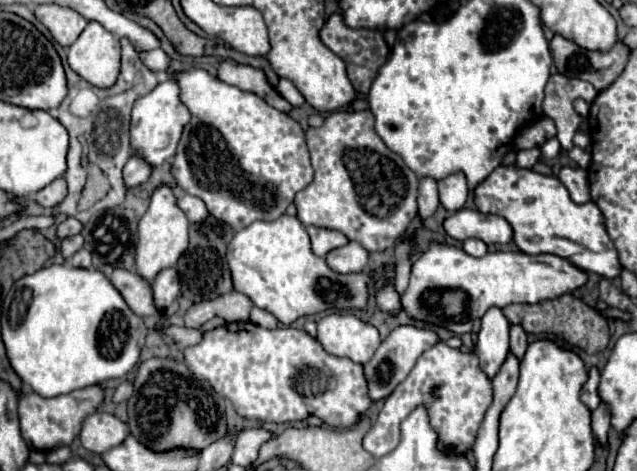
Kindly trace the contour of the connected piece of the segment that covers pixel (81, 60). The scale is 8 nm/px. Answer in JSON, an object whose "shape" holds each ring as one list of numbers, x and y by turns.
{"shape":[[89,22,79,38,69,46,69,66,97,88,109,88,119,76,119,38,99,22]]}

